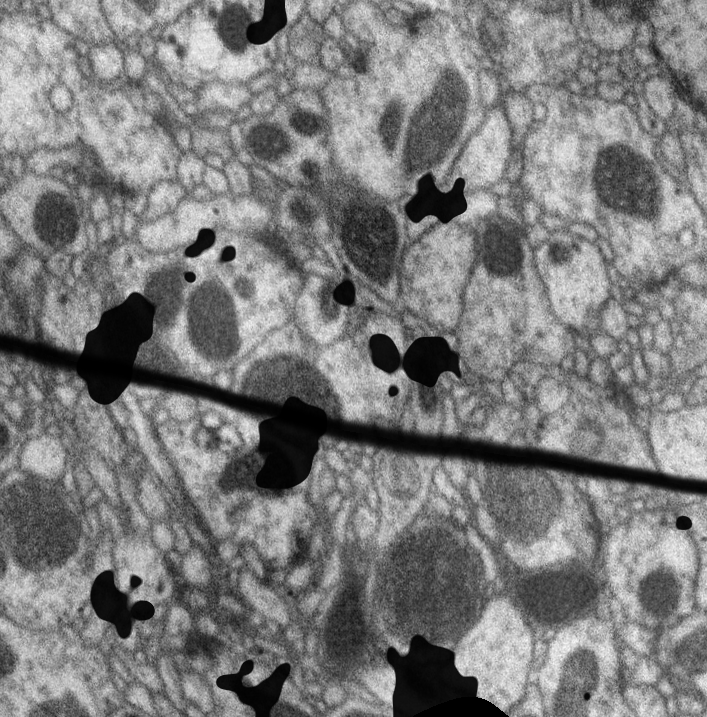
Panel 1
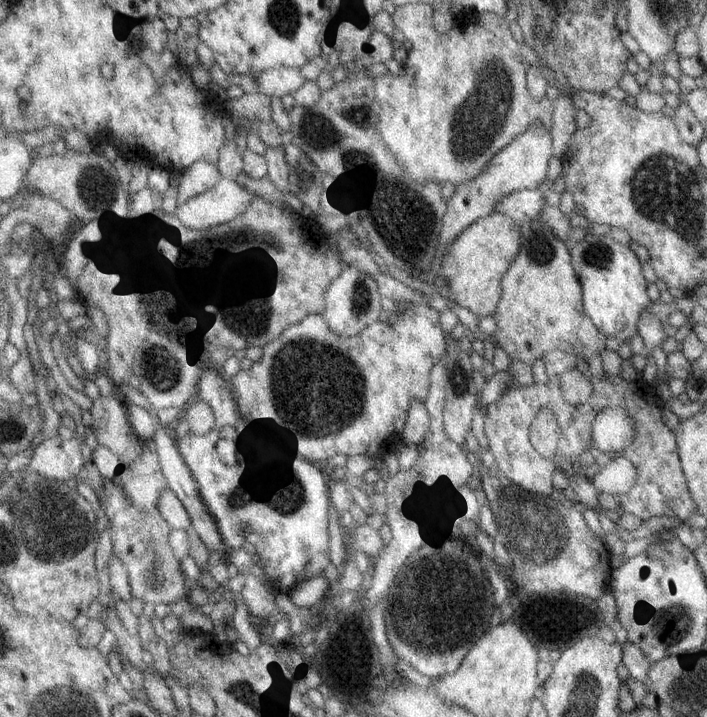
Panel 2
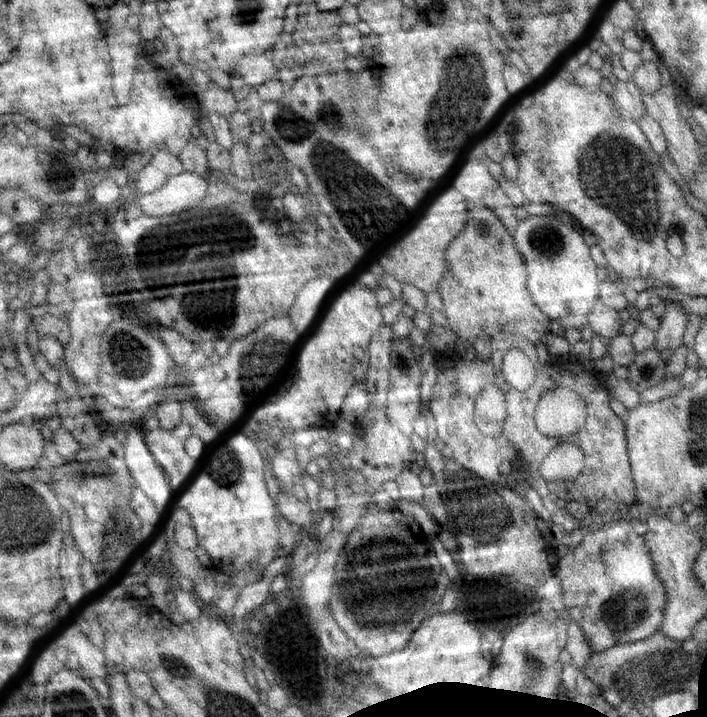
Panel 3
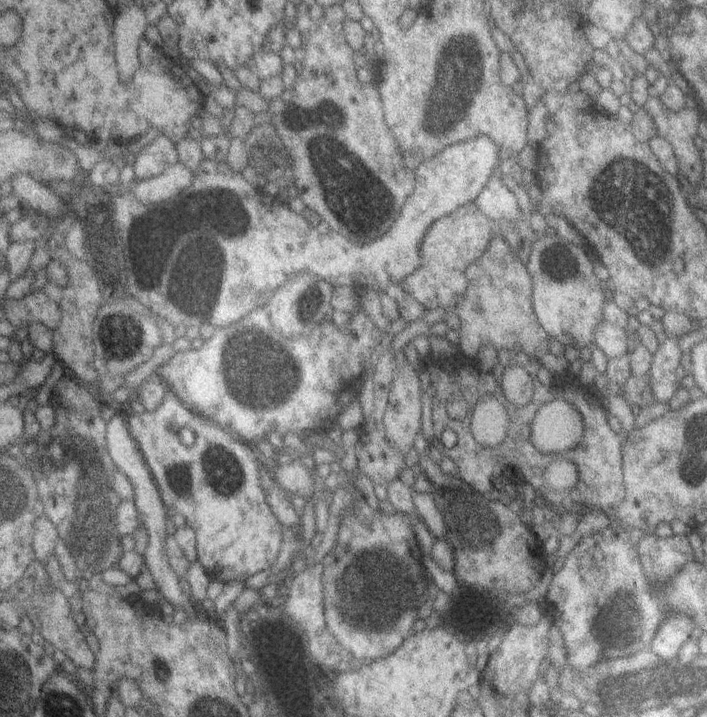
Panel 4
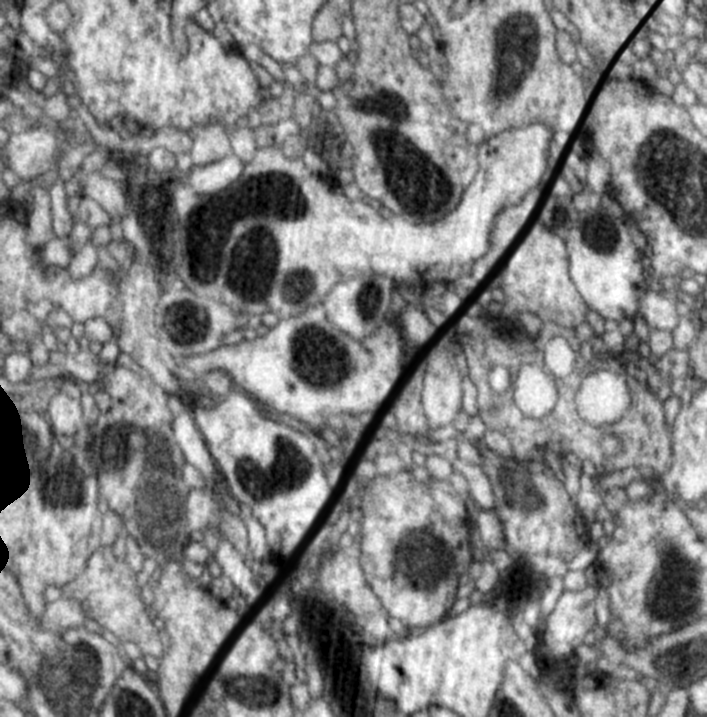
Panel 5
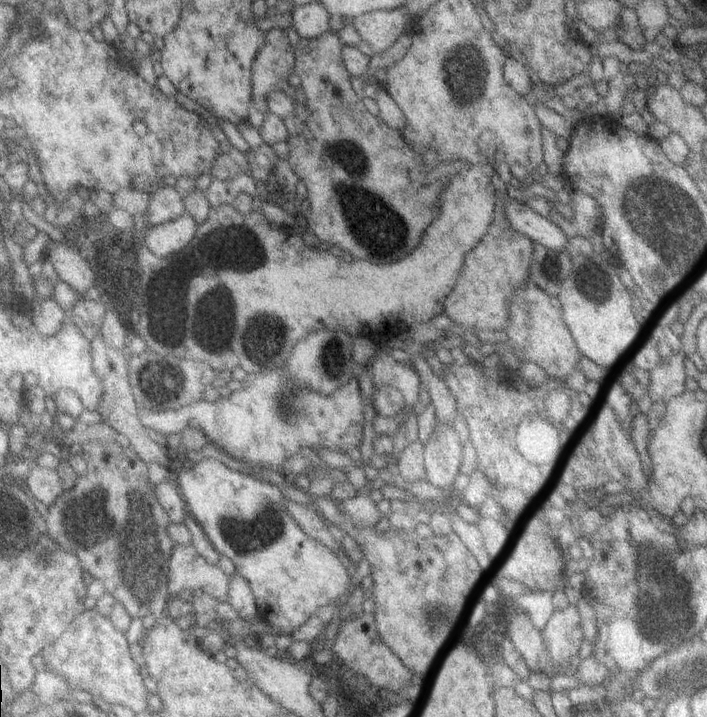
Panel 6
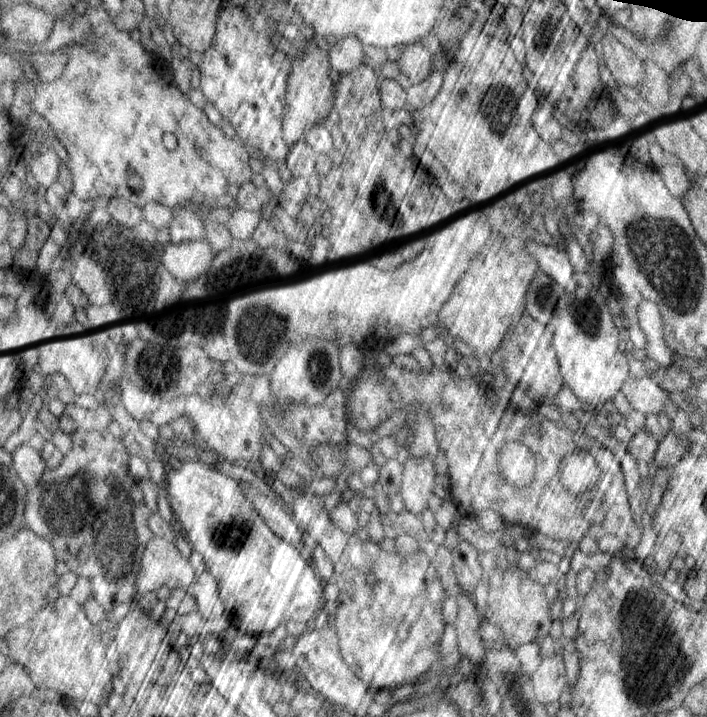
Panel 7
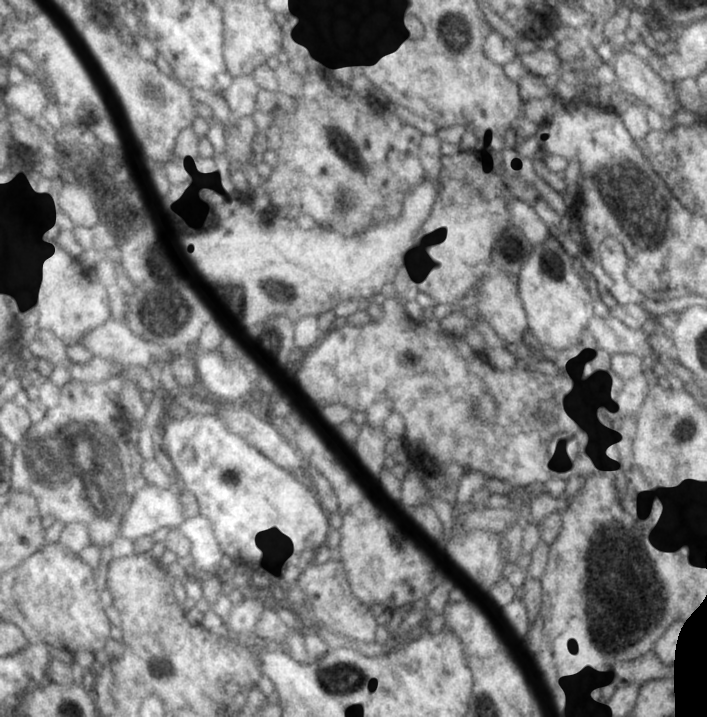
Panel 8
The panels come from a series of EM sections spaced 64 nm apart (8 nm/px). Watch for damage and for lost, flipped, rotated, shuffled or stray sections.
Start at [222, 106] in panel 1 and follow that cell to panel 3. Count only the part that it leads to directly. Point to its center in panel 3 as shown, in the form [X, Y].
[255, 72]

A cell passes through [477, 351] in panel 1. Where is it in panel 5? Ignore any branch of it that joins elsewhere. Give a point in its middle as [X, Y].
[536, 279]

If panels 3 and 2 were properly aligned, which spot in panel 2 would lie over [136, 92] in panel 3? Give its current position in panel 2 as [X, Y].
[174, 105]

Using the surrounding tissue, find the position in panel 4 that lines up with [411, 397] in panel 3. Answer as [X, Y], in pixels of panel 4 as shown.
[410, 407]

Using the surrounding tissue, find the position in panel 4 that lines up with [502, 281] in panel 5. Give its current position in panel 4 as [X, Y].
[467, 314]

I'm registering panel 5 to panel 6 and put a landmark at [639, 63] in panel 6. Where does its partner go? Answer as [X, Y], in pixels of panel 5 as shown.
[675, 28]

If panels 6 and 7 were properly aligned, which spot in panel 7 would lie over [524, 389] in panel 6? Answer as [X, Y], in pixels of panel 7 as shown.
[505, 412]

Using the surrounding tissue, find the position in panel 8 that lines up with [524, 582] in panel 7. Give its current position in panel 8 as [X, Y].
[485, 529]

